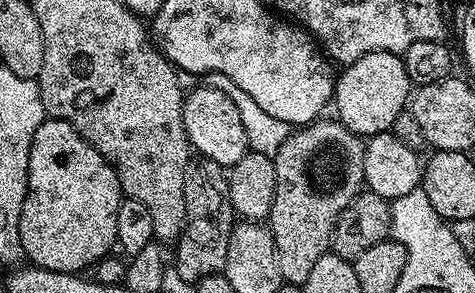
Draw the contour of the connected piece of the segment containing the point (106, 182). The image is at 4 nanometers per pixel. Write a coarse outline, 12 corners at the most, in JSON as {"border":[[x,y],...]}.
{"border":[[70,123],[30,143],[25,258],[79,274],[113,252],[111,163]]}

